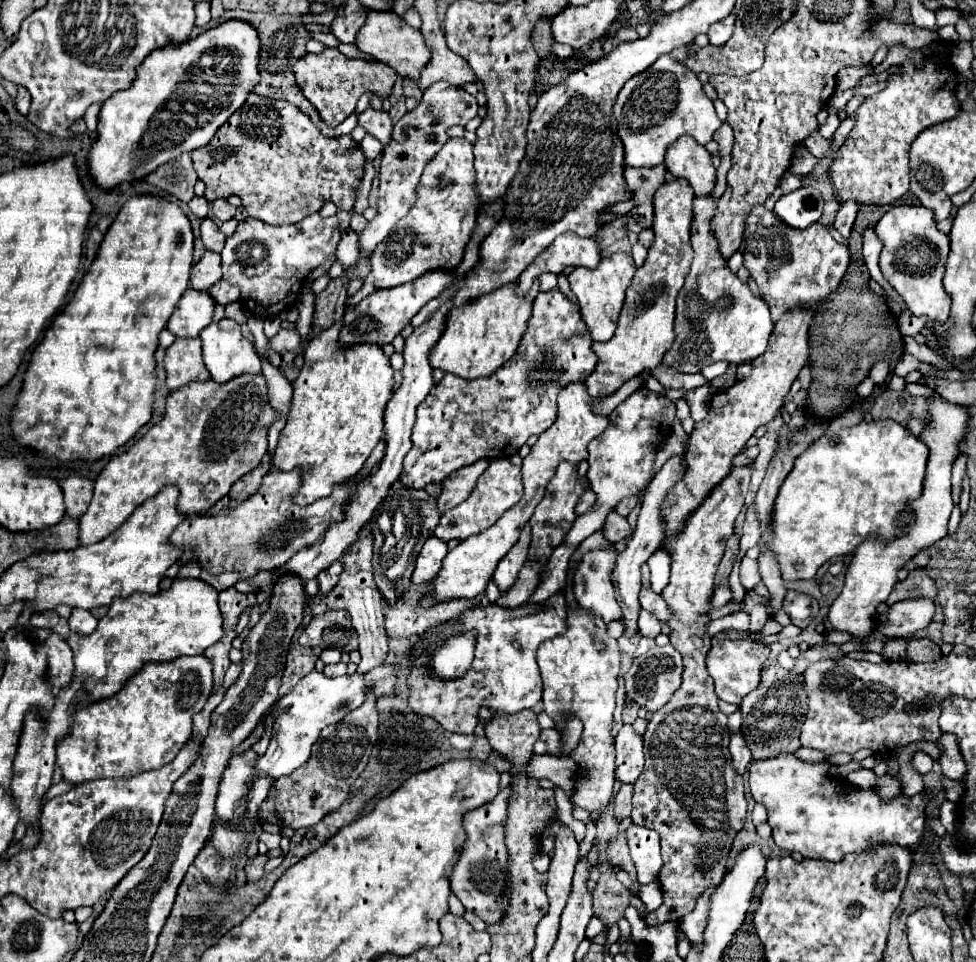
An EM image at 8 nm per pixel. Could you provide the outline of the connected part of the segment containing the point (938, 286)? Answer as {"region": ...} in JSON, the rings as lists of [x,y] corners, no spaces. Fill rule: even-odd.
{"region":[[[892,206],[876,224],[876,236],[884,244],[880,270],[890,286],[902,296],[914,316],[926,316],[928,324],[946,322],[952,298],[944,292],[944,268],[950,252],[950,238],[936,228],[934,212],[924,206]]]}

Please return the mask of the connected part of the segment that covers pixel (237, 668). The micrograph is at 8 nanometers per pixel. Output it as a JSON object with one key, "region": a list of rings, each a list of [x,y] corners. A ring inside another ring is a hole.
{"region":[[[236,662],[236,664],[230,664],[230,668],[226,670],[226,676],[224,676],[224,690],[226,688],[230,688],[234,682],[236,682],[236,678],[240,676],[240,672],[242,672],[242,662]]]}

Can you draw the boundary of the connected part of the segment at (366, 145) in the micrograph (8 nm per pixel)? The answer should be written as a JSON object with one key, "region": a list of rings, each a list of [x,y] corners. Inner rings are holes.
{"region":[[[366,134],[364,140],[360,142],[360,146],[362,146],[362,152],[364,152],[366,160],[374,160],[374,158],[382,152],[382,144],[380,144],[380,140],[374,138],[372,134]]]}

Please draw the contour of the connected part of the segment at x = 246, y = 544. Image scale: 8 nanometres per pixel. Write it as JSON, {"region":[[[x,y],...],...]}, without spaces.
{"region":[[[300,468],[282,472],[272,470],[264,476],[258,492],[242,502],[234,510],[222,510],[216,516],[190,516],[186,518],[170,536],[170,542],[186,550],[196,548],[196,560],[202,568],[212,574],[224,574],[238,570],[242,580],[254,576],[258,570],[278,570],[284,566],[296,552],[316,544],[324,538],[324,532],[336,520],[344,518],[346,506],[352,500],[362,478],[350,478],[342,484],[336,484],[332,494],[320,498],[308,506],[296,506],[294,494],[302,486]]]}

